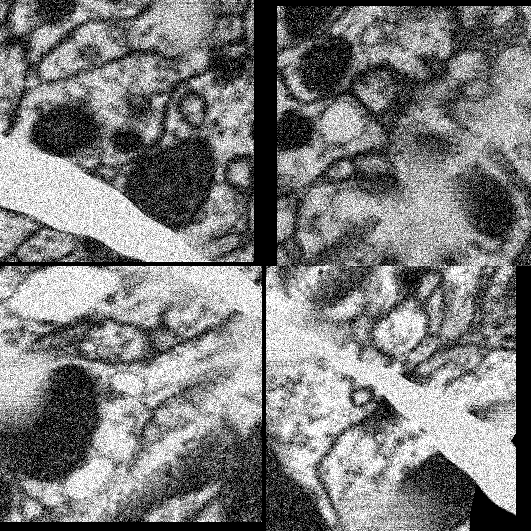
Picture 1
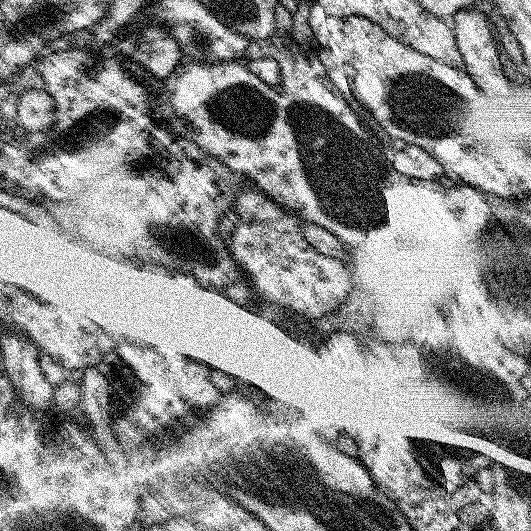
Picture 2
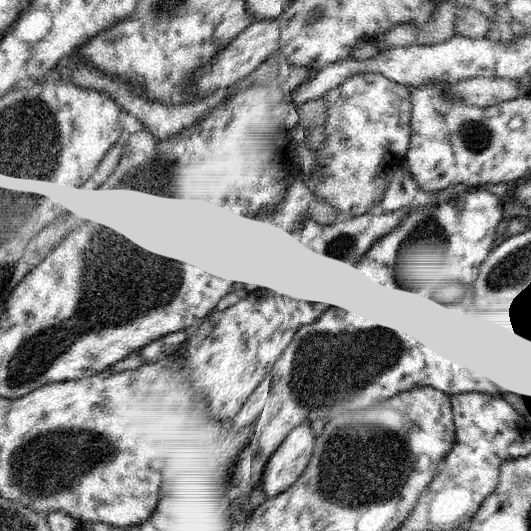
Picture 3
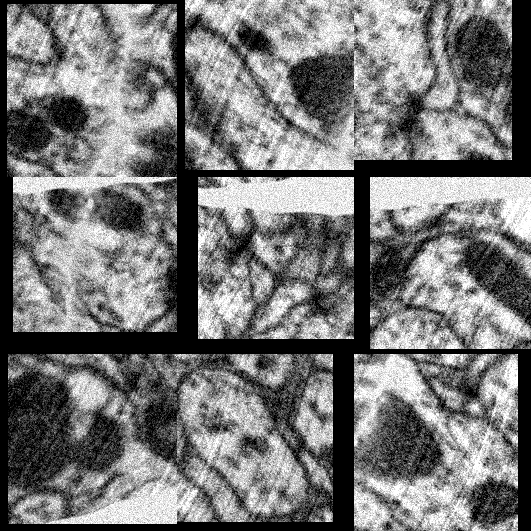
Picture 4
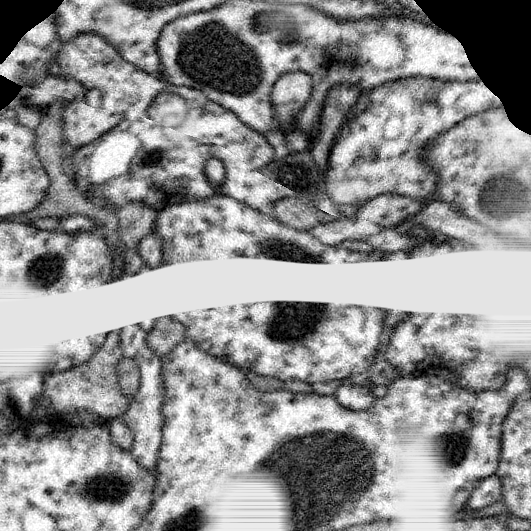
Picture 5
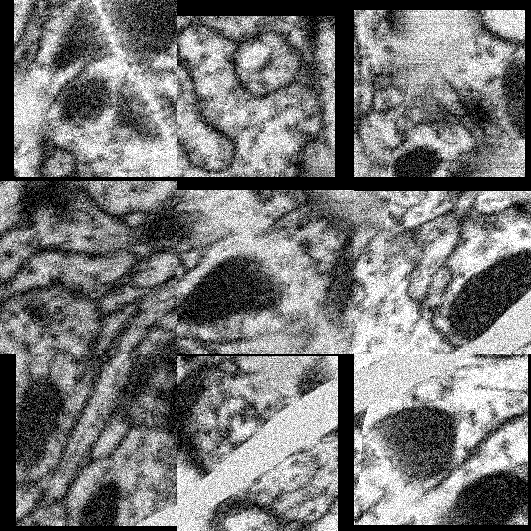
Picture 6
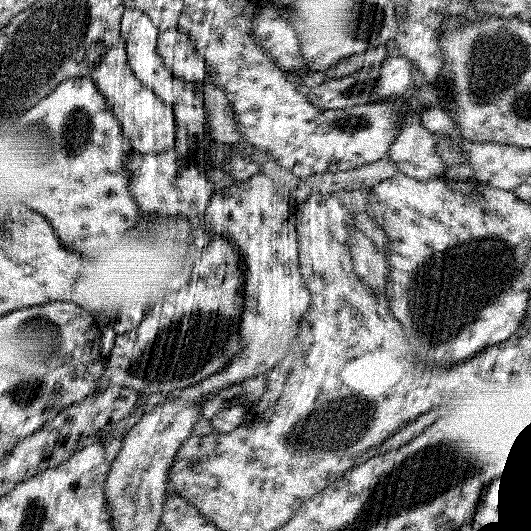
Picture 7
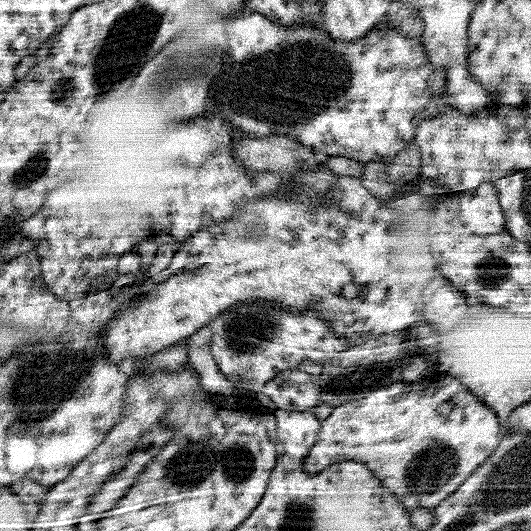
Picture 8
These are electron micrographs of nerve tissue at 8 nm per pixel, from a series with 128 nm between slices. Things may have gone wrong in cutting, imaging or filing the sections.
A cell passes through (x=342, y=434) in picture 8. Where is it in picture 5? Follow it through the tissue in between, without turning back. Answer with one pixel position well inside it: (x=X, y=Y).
(x=233, y=57)

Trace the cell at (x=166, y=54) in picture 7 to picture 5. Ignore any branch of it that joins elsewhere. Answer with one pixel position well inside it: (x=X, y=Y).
(x=89, y=117)

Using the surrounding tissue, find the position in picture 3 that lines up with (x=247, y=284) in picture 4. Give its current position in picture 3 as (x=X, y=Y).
(x=333, y=58)

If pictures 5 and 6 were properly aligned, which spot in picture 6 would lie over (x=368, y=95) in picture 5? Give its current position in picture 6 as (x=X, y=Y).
(x=30, y=236)

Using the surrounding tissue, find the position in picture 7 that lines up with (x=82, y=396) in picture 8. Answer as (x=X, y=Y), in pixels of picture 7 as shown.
(x=84, y=492)

